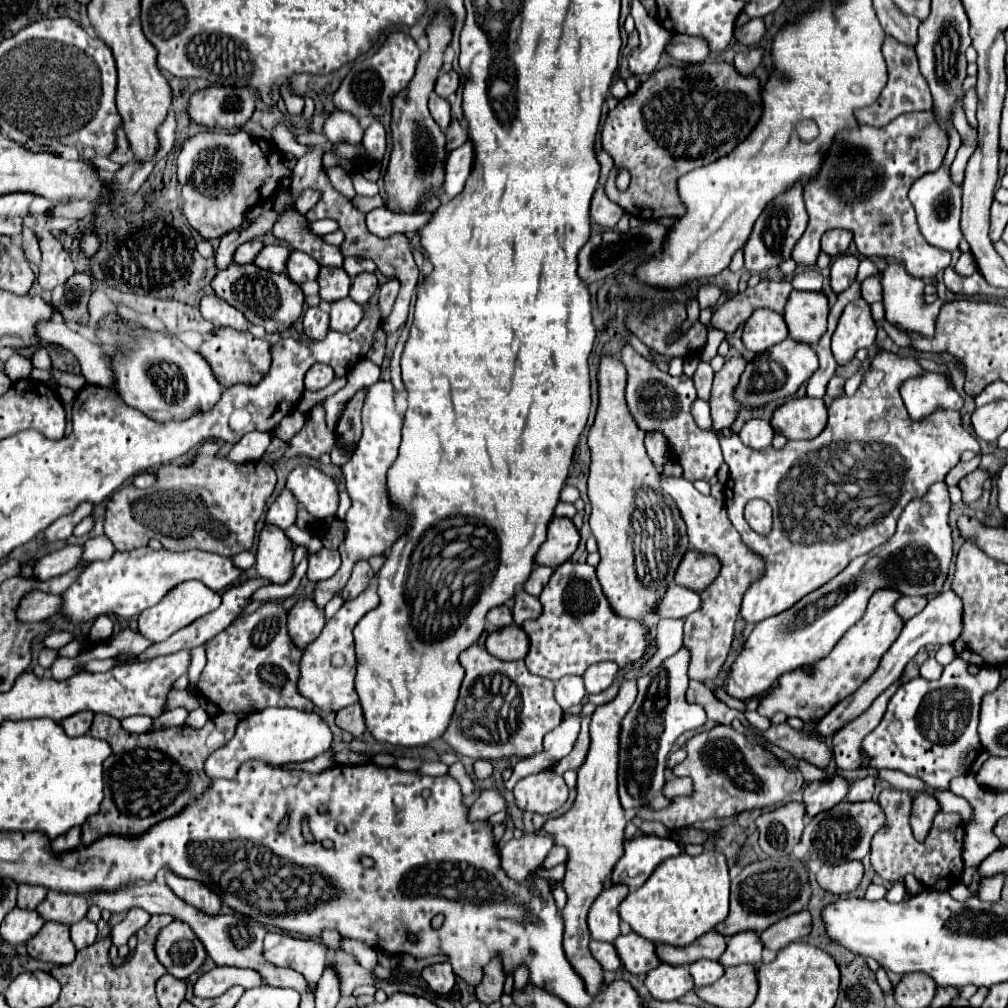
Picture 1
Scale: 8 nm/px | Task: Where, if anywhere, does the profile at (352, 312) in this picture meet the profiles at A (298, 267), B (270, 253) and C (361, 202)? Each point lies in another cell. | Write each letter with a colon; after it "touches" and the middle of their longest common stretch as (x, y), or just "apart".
A: apart
B: apart
C: apart

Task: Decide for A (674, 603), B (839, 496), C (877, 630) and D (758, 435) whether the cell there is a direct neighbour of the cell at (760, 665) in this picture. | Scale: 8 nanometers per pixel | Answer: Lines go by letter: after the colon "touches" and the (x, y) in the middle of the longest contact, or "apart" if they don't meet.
A: apart
B: touches (855, 557)
C: touches (857, 619)
D: apart

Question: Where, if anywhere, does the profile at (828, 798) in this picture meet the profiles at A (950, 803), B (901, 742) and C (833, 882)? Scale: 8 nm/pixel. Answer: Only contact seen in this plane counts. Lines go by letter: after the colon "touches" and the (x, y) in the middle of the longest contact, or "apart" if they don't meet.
A: apart
B: apart
C: apart

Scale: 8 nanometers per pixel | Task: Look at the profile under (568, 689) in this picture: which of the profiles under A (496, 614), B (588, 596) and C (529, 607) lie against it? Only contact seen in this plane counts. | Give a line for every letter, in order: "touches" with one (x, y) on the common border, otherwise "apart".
A: apart
B: touches (568, 674)
C: apart

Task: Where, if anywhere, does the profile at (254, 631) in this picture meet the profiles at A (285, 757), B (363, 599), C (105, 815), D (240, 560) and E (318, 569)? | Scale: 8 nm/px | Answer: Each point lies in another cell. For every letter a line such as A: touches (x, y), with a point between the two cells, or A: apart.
A: touches (280, 707)
B: touches (298, 680)
C: touches (230, 713)
D: apart
E: apart

